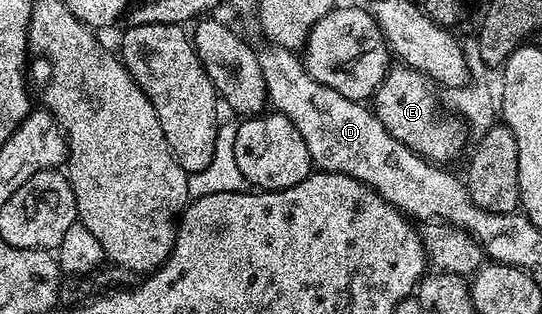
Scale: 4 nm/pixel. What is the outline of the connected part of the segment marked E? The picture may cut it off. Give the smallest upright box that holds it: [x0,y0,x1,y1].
[372,65,468,165]

